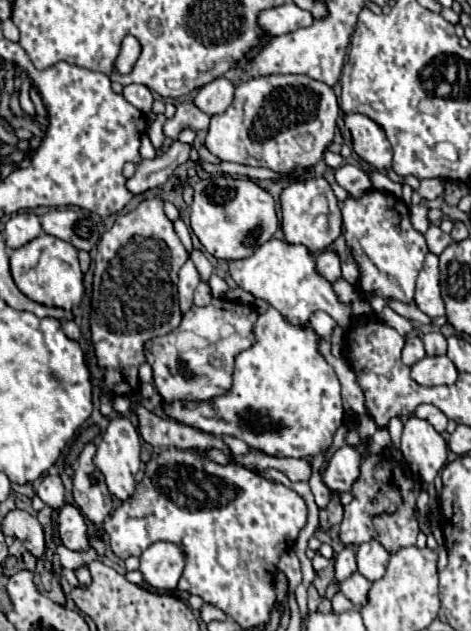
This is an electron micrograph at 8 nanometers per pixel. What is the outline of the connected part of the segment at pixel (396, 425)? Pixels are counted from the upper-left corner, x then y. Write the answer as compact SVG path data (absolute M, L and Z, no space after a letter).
M392 419L392 421L390 421L390 425L388 425L388 429L390 429L390 435L392 435L392 447L400 449L400 437L402 437L402 421L400 421L400 419Z

